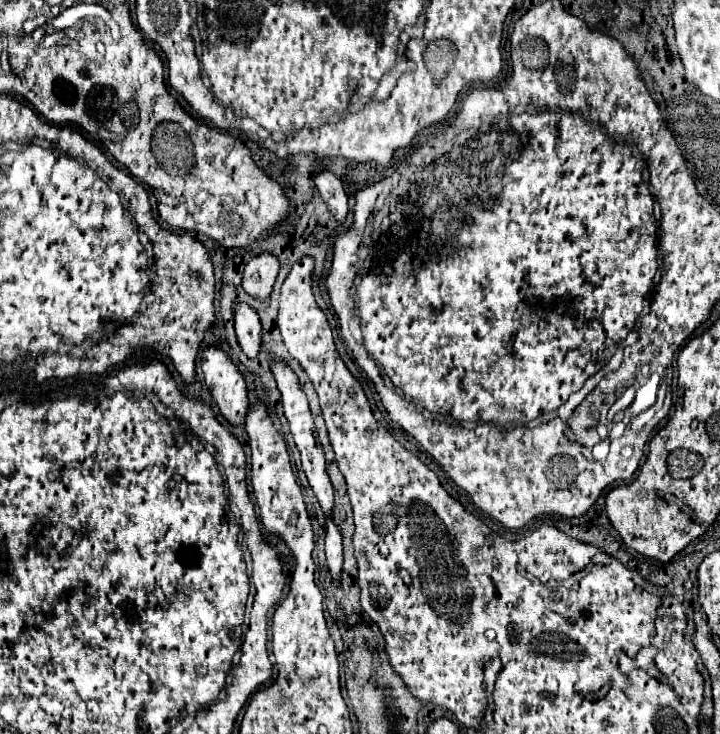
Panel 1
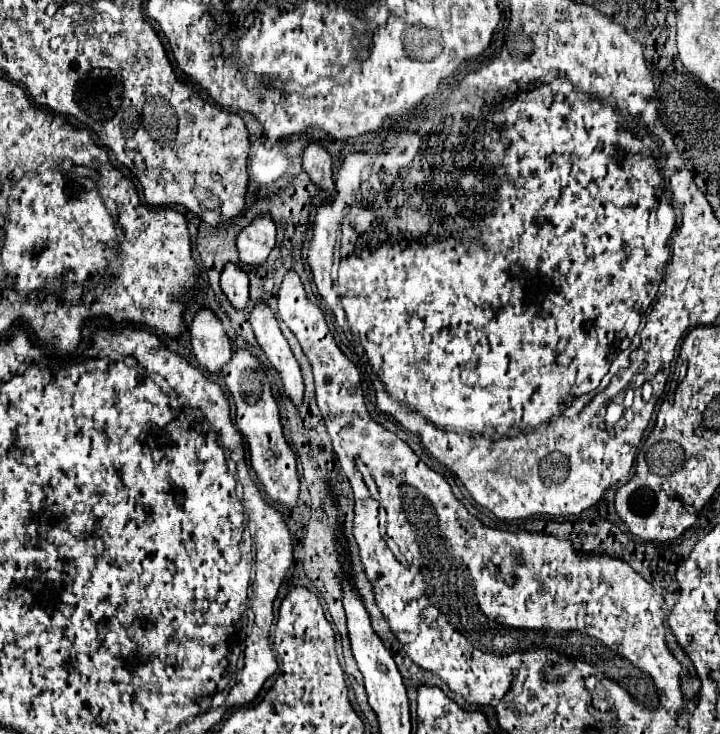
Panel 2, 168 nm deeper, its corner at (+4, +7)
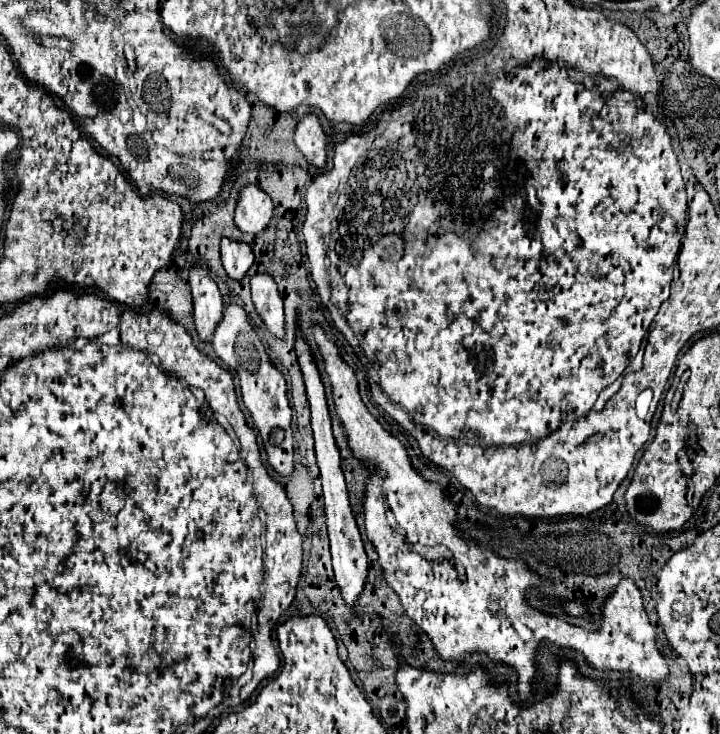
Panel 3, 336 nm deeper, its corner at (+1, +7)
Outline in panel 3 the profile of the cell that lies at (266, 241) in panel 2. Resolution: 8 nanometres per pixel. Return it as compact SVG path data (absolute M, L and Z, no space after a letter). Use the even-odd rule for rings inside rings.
M246 185L238 191L234 221L244 233L258 235L272 219L272 201L258 185Z

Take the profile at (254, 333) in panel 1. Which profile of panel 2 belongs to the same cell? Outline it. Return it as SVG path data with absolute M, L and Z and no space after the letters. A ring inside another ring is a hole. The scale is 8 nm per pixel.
M227 263L223 273L221 273L221 289L225 293L225 297L229 299L229 303L243 311L247 309L249 303L249 279L243 273L243 269L235 263Z

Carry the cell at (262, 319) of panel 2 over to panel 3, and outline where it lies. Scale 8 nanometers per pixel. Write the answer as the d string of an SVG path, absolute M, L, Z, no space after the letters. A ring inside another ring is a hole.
M256 271L250 277L252 287L252 301L256 305L258 315L266 323L266 327L276 335L284 337L284 311L282 311L282 297L278 295L276 281L268 273Z

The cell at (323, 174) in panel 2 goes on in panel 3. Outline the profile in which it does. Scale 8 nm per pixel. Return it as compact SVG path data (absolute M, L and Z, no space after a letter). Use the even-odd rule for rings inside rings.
M314 113L304 115L296 123L294 141L296 141L298 149L304 153L304 157L308 159L308 163L312 163L320 169L326 167L326 137L324 137L320 121Z

